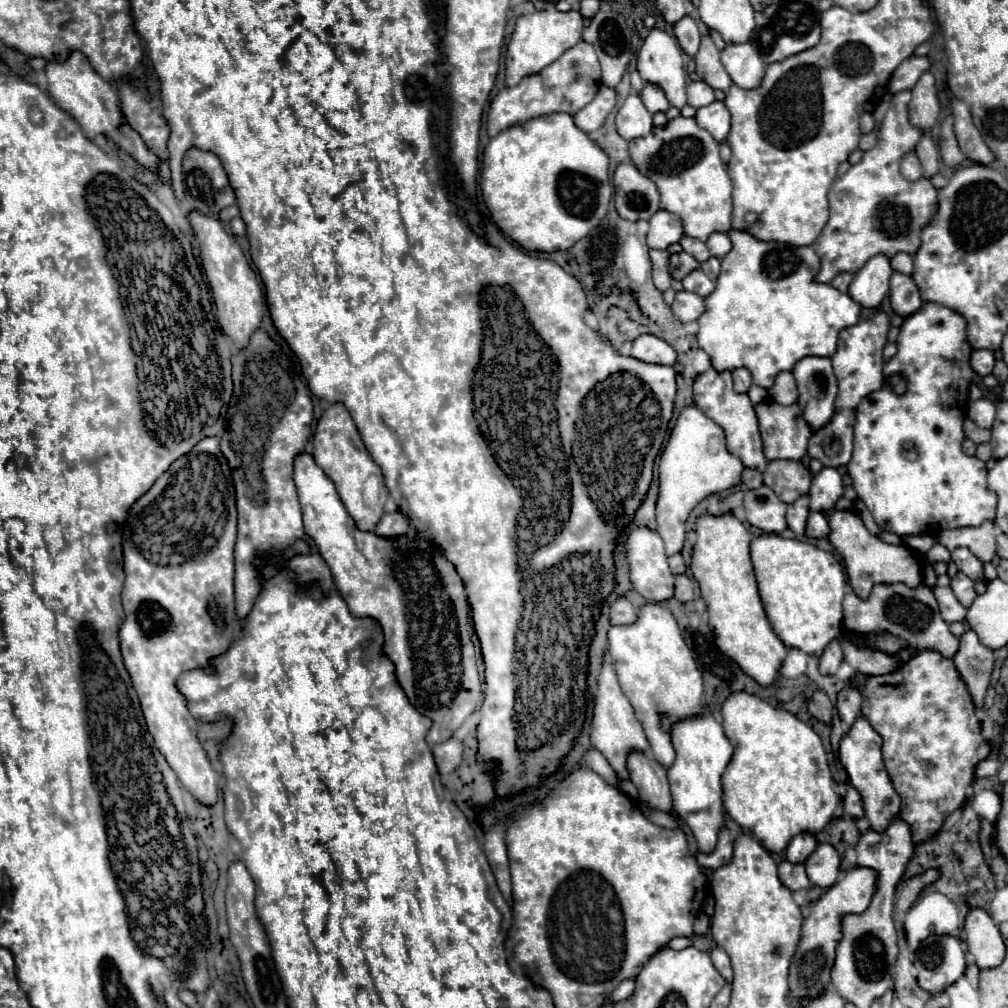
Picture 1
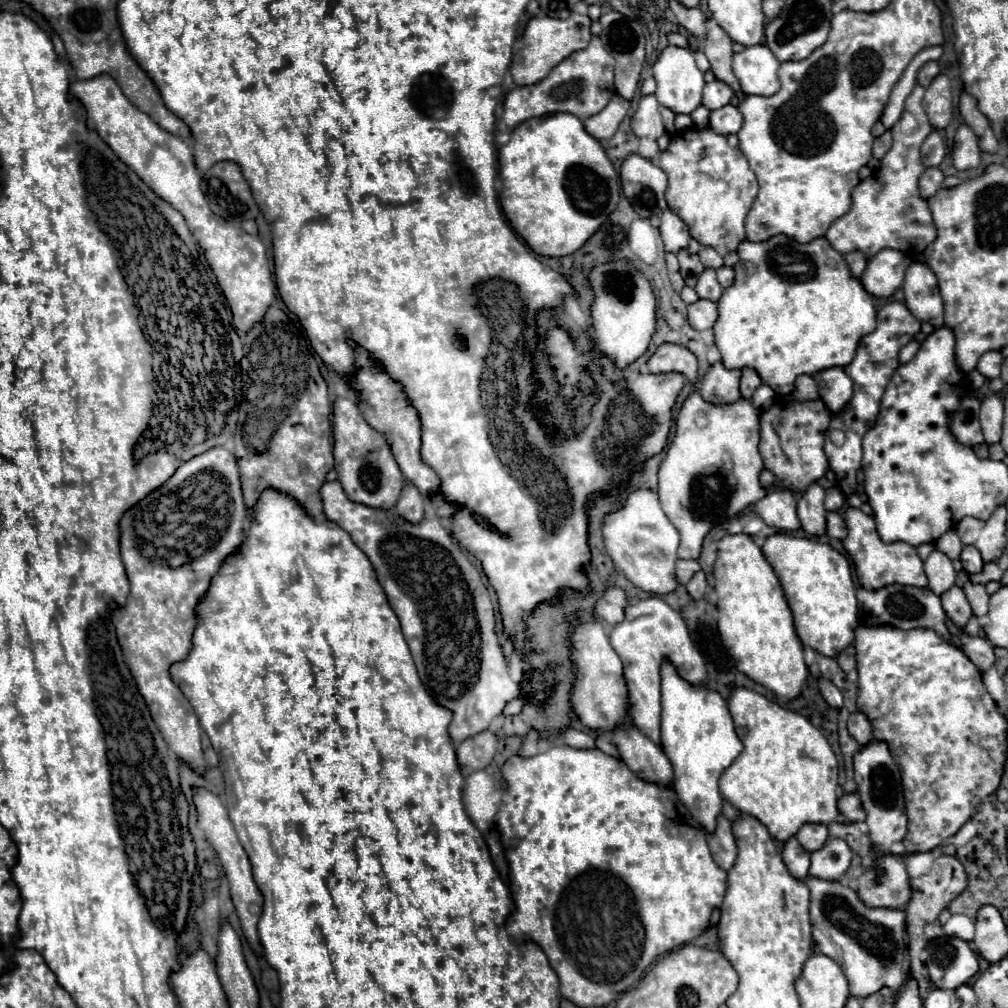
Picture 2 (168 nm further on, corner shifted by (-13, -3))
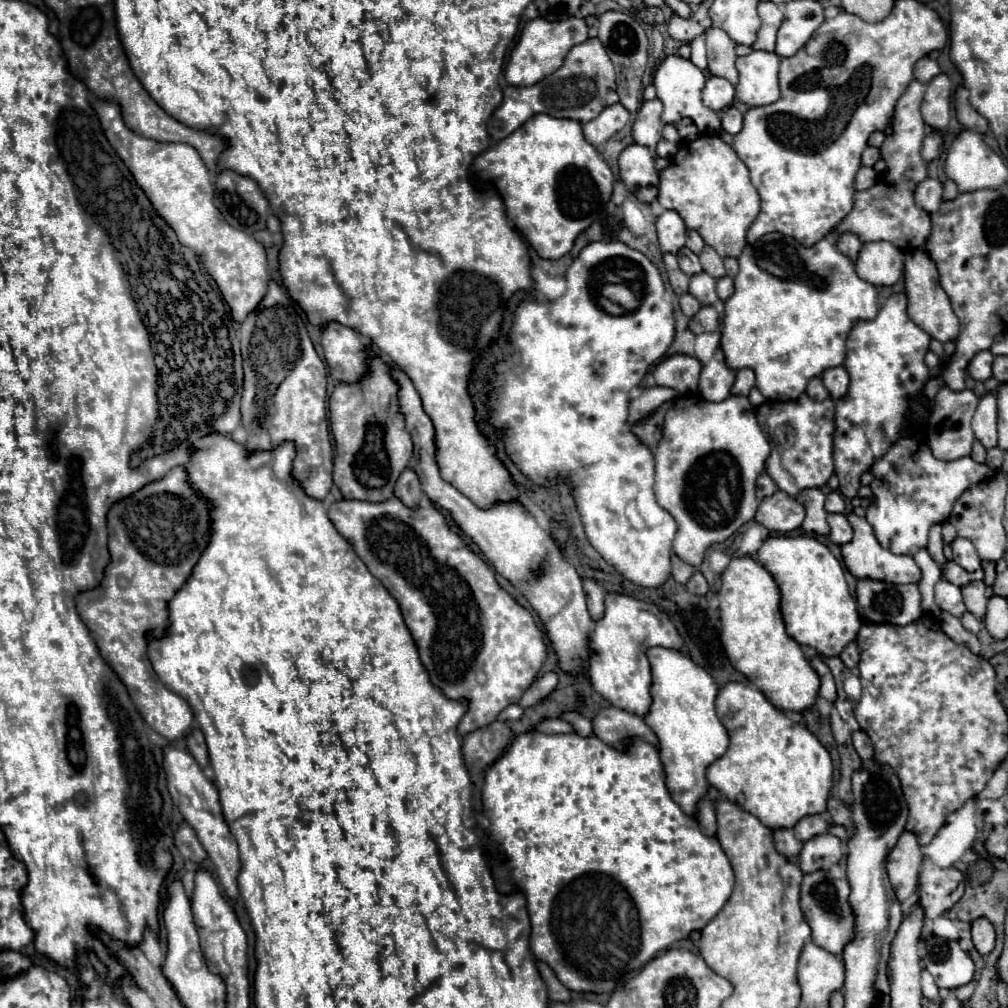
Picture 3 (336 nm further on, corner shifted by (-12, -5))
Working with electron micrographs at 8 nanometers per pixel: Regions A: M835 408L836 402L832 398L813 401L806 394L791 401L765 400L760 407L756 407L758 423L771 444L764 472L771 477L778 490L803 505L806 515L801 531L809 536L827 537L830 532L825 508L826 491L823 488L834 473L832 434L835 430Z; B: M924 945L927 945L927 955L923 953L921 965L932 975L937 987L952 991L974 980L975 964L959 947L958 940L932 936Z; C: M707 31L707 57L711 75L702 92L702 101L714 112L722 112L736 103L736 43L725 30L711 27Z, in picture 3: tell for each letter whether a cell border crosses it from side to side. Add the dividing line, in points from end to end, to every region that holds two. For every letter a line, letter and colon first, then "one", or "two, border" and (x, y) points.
A: two, border (822, 488), (805, 488), (796, 497)
B: one
C: two, border (712, 76), (726, 78), (735, 86)

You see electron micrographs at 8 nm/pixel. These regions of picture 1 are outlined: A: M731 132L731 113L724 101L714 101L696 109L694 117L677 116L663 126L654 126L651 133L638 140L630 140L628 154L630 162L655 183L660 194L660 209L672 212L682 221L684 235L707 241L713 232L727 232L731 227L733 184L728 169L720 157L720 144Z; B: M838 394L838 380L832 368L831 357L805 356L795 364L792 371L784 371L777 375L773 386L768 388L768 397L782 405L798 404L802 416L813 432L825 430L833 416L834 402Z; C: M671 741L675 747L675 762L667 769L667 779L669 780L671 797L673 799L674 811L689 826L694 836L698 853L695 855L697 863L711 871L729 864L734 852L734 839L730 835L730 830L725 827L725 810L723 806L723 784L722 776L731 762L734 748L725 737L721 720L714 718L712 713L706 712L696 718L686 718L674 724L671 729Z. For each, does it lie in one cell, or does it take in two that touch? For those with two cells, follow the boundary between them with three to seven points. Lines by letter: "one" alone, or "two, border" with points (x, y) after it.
A: two, border (694, 117), (706, 131), (719, 144)
B: two, border (792, 371), (797, 388), (796, 403)
C: two, border (724, 827), (718, 832), (717, 841), (711, 851), (708, 853), (698, 852)

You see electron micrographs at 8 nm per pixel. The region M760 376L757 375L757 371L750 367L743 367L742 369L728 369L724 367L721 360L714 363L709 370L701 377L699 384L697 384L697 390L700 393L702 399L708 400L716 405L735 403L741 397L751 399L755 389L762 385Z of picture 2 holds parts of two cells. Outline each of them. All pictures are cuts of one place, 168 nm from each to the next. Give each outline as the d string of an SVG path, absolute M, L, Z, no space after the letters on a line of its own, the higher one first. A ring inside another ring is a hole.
M719 360L701 377L697 390L702 399L716 405L735 403L742 397L739 389L741 376L741 369L730 370Z
M743 367L741 373L742 376L739 384L741 396L746 399L751 399L755 389L763 383L760 376L757 375L757 371L750 367Z

